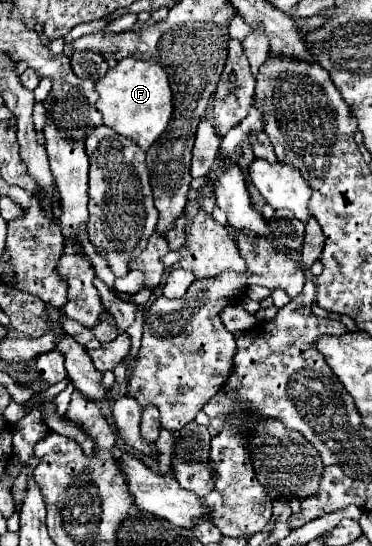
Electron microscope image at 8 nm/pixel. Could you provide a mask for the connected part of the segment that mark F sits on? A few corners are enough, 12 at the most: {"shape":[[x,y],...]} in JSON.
{"shape":[[132,56],[96,82],[102,122],[148,150],[174,110],[166,72]]}

